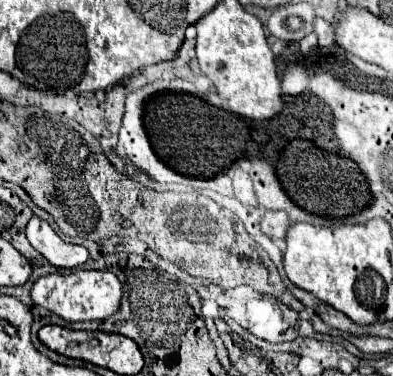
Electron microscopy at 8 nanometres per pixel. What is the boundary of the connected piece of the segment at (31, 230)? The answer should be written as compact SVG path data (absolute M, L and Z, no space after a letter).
M33 216L29 220L27 240L31 242L31 246L37 252L41 252L57 268L73 268L73 266L85 264L89 260L89 252L85 246L63 242L55 234L55 230L39 216Z

